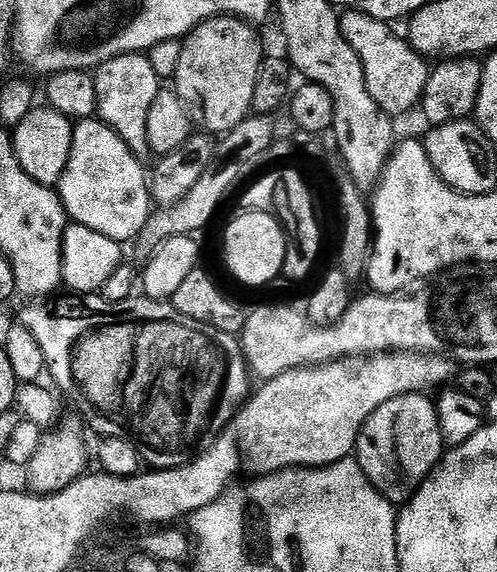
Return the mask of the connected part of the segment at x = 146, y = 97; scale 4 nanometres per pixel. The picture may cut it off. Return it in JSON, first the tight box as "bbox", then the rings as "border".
{"bbox":[94,53,160,163],"border":[[[121,53],[118,57],[108,59],[97,66],[94,73],[96,95],[98,96],[97,120],[104,122],[136,155],[139,161],[146,163],[152,154],[148,143],[148,111],[152,111],[152,103],[156,103],[156,95],[160,92],[160,79],[156,71],[152,71],[149,56],[140,53]]]}

